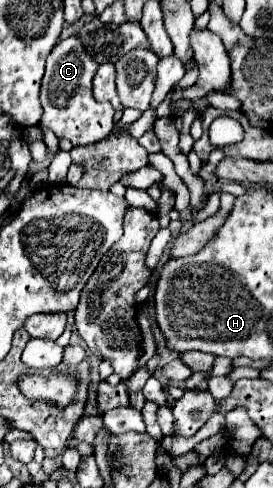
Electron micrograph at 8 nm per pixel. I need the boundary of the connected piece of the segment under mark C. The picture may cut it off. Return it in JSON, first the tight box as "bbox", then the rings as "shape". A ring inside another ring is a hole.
{"bbox":[42,35,115,145],"shape":[[[76,35],[58,41],[58,45],[48,55],[46,73],[42,79],[42,129],[52,129],[58,139],[68,139],[72,145],[98,143],[110,134],[114,126],[115,110],[110,103],[98,102],[92,95],[92,77],[96,69],[98,63],[86,53],[82,41]]]}

